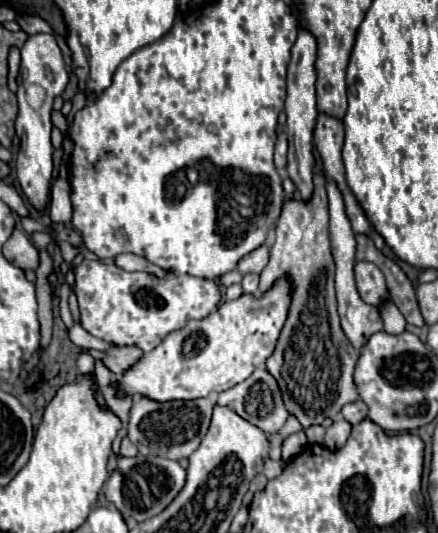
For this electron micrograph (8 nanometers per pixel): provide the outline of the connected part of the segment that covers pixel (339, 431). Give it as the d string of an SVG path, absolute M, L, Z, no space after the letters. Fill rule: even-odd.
M334 420L334 424L326 430L324 438L322 438L322 446L328 448L328 450L338 450L344 446L344 442L348 440L348 434L350 434L350 424L346 420Z

